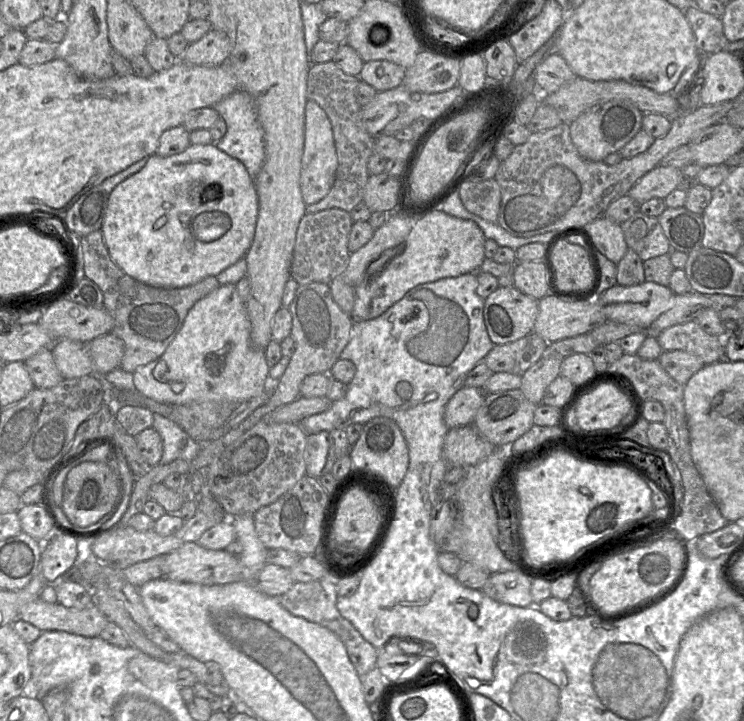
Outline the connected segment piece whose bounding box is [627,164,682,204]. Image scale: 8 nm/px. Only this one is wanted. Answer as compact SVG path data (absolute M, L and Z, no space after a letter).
M659 164L641 177L627 195L639 204L652 198L664 199L680 187L681 181L682 173L679 168Z

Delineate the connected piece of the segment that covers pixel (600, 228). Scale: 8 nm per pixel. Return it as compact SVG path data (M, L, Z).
M600 216L587 227L597 250L617 264L628 249L620 224Z

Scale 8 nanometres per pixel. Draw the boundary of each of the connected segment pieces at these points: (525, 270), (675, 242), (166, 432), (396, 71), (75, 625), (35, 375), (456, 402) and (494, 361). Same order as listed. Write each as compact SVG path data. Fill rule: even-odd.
M516 261L513 279L513 286L516 289L535 300L548 295L548 272L541 261Z
M684 206L666 207L658 220L671 250L689 253L702 246L704 236L702 215L693 213Z
M154 413L152 427L163 441L163 454L159 464L168 464L177 459L190 463L198 455L201 445L172 420Z
M387 60L364 62L359 79L374 87L377 92L400 86L405 77L402 66Z
M37 598L23 605L18 619L29 622L41 631L64 631L85 637L99 637L109 622L93 604L84 609L68 608Z
M41 348L24 362L35 387L50 388L64 379L55 365L51 348Z
M462 387L448 401L444 421L448 429L473 424L479 408L486 397L481 388Z
M536 333L516 341L495 345L482 360L494 373L508 372L523 375L542 356L548 342Z

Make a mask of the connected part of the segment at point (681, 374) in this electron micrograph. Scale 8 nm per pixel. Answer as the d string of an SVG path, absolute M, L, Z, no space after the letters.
M681 350L663 351L658 358L665 371L678 383L685 385L705 364L698 356Z

